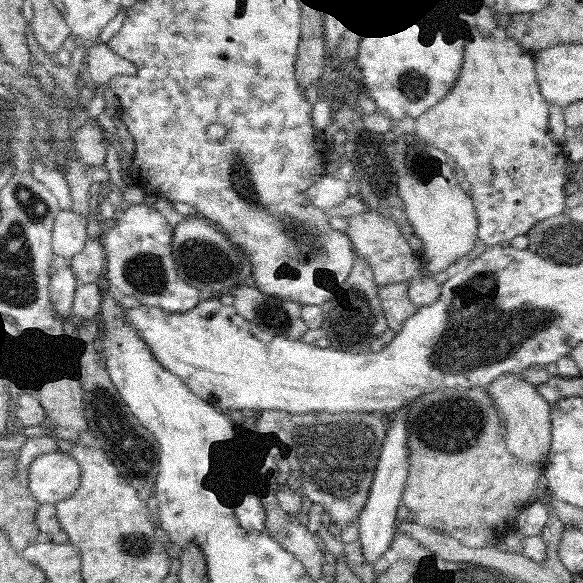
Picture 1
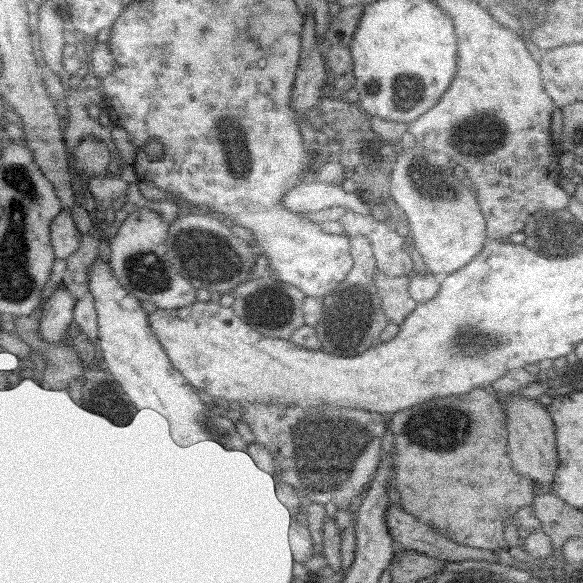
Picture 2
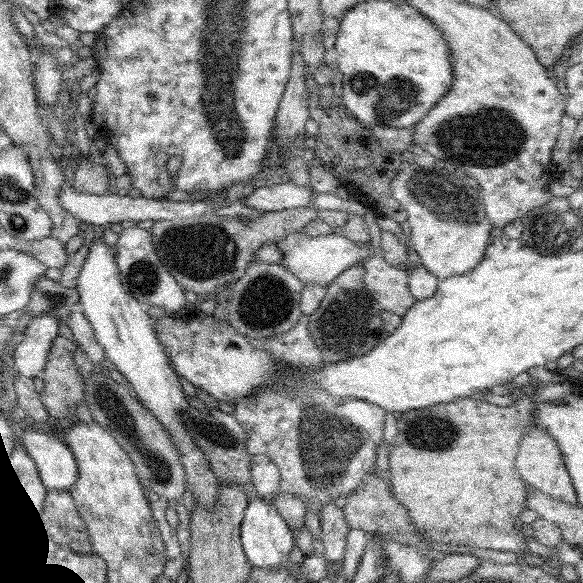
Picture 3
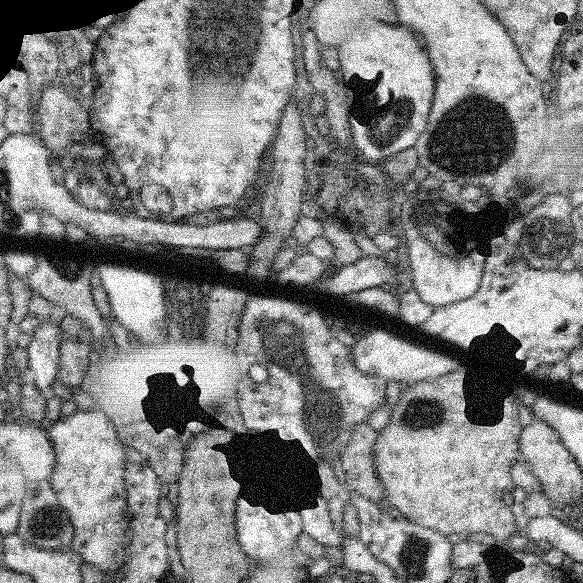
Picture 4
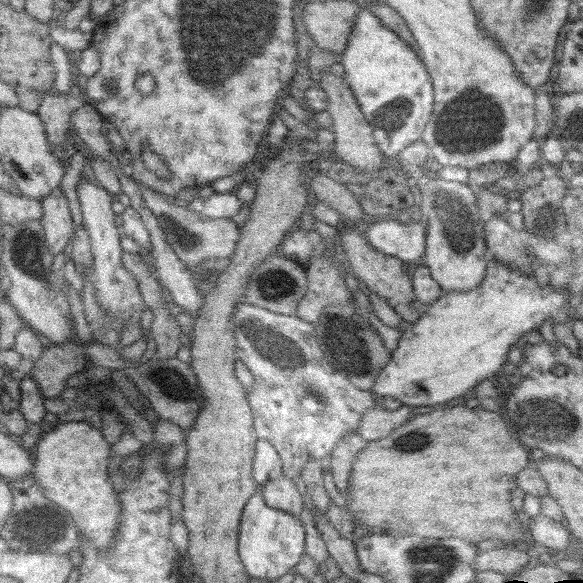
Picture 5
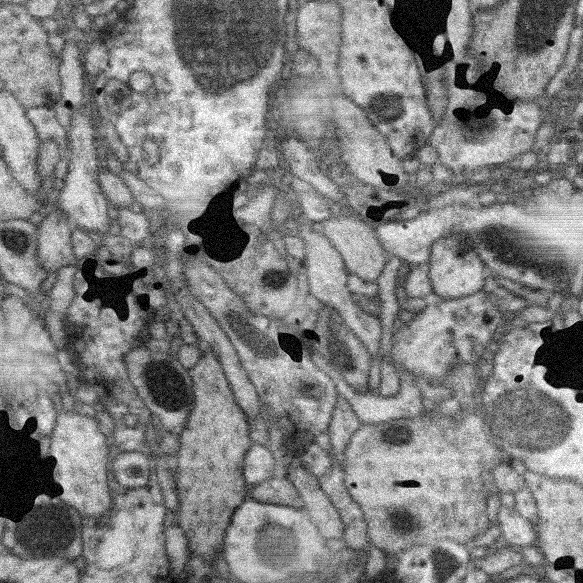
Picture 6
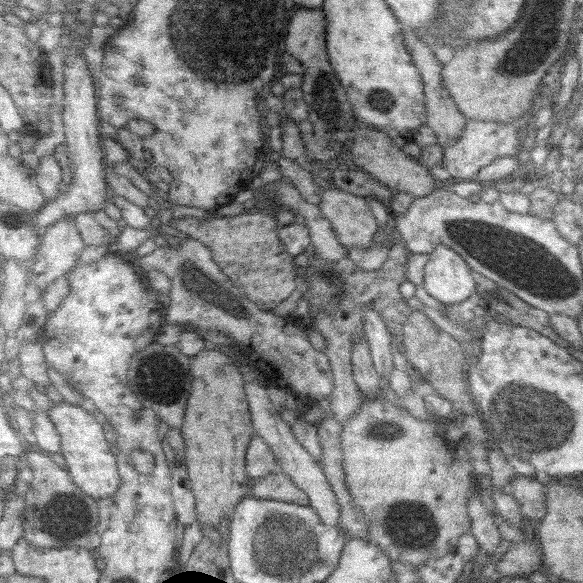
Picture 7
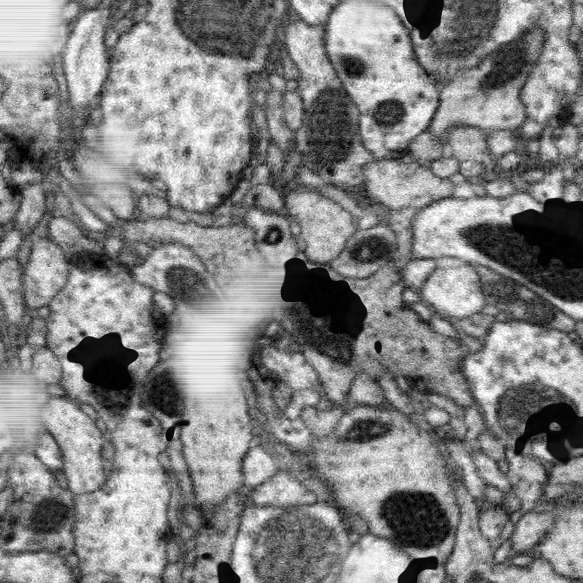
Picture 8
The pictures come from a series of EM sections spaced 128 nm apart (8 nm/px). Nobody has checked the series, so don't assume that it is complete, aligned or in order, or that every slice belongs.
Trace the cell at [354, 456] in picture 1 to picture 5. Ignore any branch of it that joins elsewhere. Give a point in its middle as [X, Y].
[303, 405]

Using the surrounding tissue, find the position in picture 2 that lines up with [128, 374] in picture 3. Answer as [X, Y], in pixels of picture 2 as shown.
[132, 375]

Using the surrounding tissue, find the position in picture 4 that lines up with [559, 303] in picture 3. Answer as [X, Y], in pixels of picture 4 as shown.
[558, 317]

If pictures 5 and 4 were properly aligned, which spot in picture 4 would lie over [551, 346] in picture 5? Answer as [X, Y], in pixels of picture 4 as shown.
[539, 367]

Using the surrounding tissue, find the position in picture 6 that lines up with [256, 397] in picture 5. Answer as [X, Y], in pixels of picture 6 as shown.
[249, 405]

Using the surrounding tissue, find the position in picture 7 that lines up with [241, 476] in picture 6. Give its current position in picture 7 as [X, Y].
[244, 470]

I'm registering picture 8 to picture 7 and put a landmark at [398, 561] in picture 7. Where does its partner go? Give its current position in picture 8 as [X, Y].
[403, 553]

